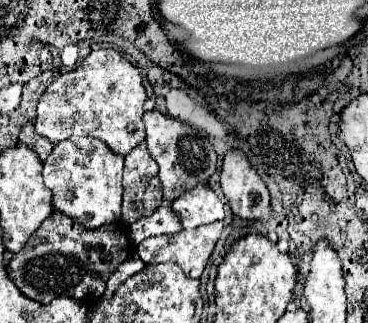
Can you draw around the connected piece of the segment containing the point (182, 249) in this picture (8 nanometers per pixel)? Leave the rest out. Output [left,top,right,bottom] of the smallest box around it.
[138,221,222,279]

